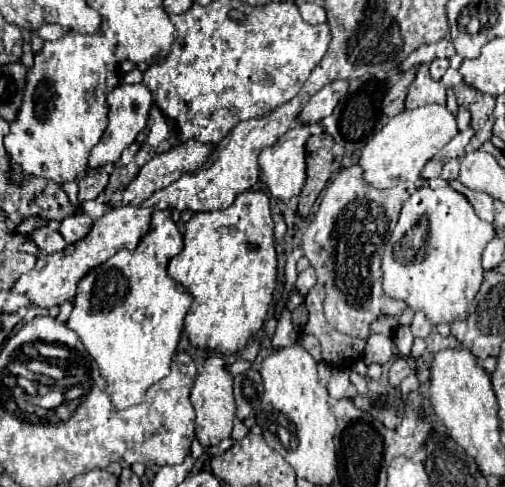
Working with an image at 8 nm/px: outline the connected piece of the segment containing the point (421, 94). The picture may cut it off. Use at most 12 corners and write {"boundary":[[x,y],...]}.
{"boundary":[[420,64],[406,108],[444,104],[446,88]]}

